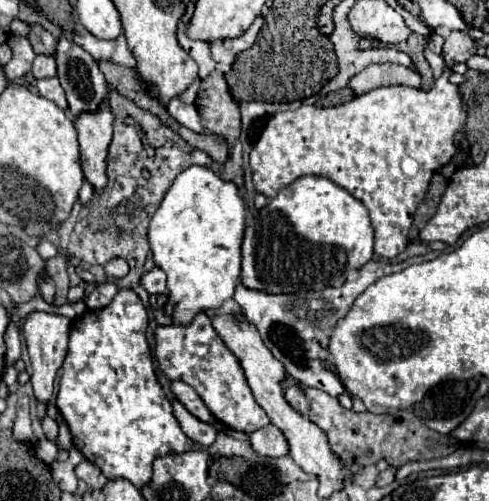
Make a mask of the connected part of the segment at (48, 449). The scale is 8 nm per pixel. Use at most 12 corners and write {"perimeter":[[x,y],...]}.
{"perimeter":[[46,440],[44,446],[36,446],[36,458],[44,464],[56,460],[56,442]]}

